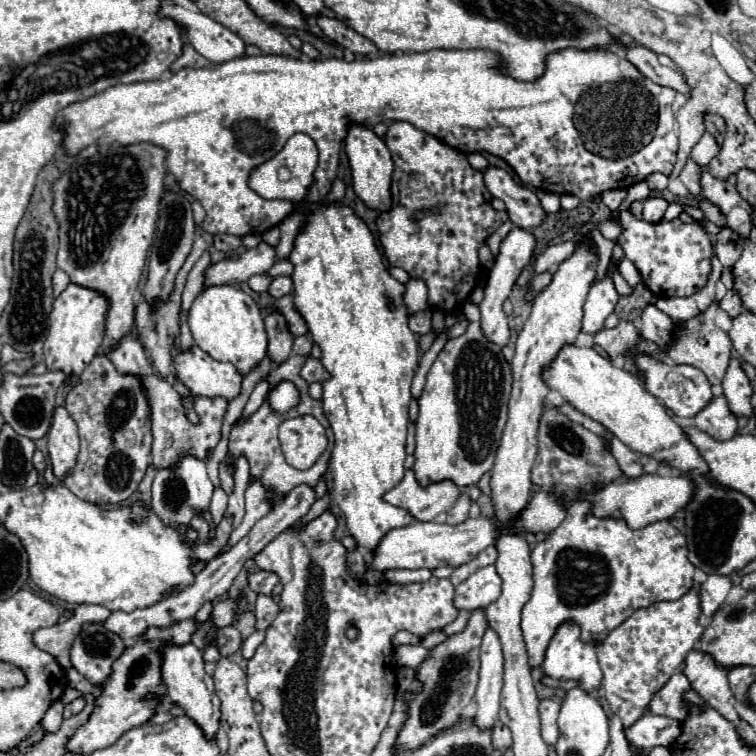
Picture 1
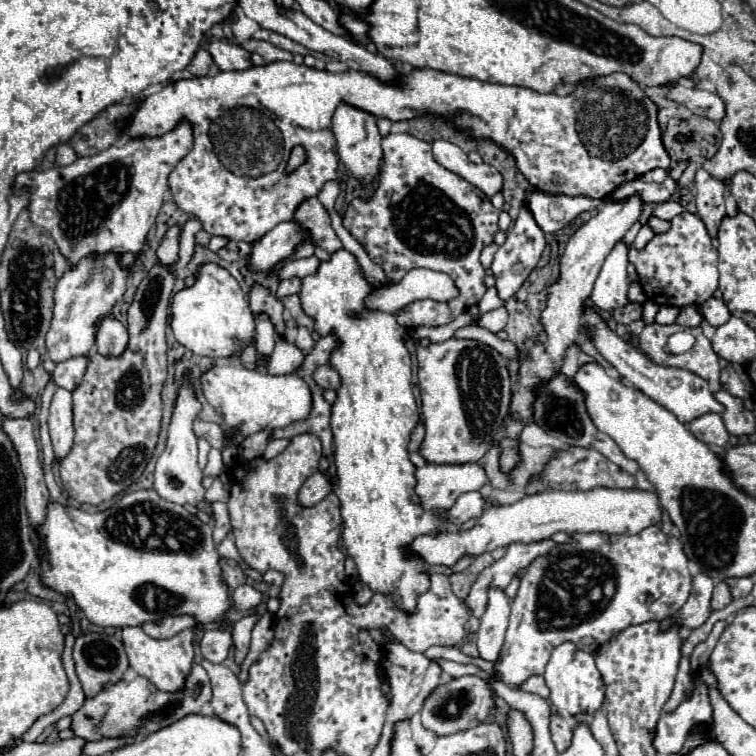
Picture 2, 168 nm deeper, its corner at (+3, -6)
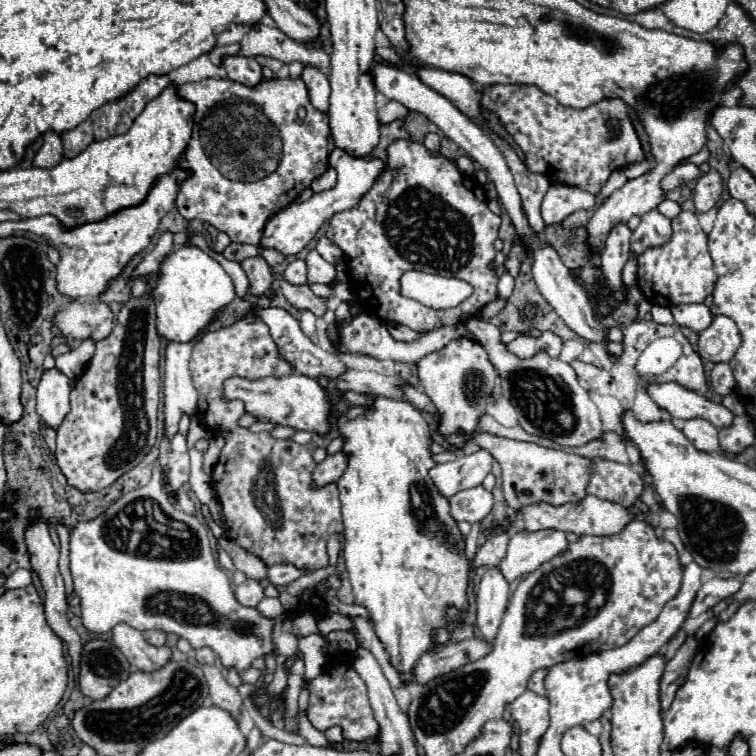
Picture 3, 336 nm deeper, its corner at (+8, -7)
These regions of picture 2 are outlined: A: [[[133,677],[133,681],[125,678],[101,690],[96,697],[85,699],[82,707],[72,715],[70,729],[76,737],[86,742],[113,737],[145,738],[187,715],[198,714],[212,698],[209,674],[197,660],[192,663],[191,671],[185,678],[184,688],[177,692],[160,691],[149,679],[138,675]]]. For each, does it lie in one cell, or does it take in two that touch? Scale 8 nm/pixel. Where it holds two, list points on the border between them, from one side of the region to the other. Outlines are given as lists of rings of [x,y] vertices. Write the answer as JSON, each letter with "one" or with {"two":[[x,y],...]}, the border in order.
{"A":"one"}

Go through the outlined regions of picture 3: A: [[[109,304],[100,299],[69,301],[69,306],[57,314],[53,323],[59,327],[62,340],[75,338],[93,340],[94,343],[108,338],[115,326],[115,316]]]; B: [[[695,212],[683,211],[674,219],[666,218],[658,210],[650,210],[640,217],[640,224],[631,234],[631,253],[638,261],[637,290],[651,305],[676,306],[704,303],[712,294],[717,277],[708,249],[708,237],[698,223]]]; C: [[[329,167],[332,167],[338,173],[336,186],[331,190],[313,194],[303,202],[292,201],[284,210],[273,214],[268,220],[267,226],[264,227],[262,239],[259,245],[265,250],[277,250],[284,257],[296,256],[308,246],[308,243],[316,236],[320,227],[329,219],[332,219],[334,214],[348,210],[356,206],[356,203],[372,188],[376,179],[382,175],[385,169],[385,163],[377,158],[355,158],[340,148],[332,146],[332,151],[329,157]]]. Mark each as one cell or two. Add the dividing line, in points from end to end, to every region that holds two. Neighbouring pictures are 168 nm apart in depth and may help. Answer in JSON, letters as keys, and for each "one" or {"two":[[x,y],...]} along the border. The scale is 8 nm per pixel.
{"A":"one","B":{"two":[[671,219],[671,235],[667,240],[661,245],[648,247],[637,257]]},"C":"one"}

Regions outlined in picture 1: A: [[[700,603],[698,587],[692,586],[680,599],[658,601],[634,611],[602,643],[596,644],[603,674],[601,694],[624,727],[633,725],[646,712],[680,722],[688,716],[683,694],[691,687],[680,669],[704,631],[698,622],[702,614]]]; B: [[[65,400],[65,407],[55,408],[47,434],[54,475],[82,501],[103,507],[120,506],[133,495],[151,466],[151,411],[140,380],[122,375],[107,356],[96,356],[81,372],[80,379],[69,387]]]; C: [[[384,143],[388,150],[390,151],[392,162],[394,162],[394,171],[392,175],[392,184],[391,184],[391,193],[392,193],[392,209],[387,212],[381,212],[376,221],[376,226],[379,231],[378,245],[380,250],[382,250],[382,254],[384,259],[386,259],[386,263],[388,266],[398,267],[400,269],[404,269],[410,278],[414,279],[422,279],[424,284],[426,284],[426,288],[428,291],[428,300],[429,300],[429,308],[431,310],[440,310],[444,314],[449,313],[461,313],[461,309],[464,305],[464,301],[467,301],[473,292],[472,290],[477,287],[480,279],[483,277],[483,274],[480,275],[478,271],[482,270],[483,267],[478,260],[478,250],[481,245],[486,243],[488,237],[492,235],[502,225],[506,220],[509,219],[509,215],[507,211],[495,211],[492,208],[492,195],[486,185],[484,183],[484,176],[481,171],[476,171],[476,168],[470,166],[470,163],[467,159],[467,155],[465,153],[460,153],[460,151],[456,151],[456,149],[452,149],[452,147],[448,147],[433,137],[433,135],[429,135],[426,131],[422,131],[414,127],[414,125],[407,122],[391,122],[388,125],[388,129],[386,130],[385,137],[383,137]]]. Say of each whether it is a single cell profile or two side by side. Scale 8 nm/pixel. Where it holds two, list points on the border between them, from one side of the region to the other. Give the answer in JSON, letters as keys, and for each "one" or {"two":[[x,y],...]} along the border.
{"A":{"two":[[679,669],[647,702],[647,711]]},"B":{"two":[[65,407],[77,428],[79,449],[75,464],[68,471],[63,481]]},"C":"one"}

